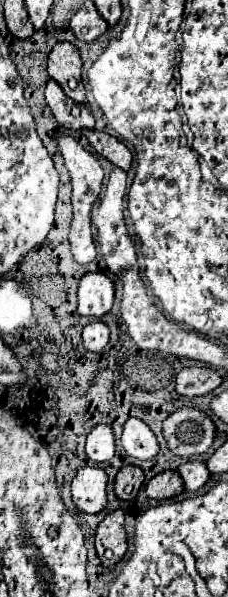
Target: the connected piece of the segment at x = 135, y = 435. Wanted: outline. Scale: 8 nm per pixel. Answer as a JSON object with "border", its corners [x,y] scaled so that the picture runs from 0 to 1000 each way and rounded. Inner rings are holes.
{"border":[[[575,698],[575,702],[548,705],[531,745],[539,745],[539,752],[557,755],[566,765],[610,769],[610,772],[671,769],[697,755],[697,745],[689,745],[671,722],[601,698]]]}

